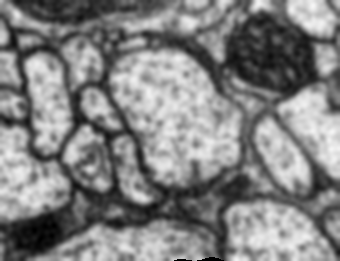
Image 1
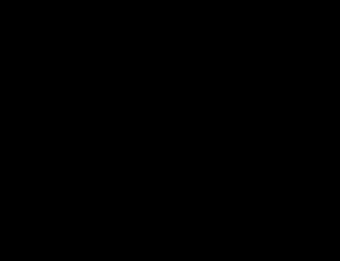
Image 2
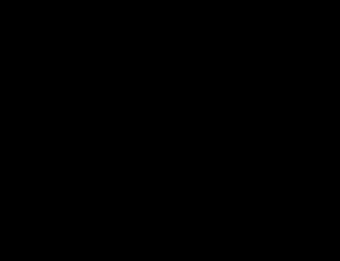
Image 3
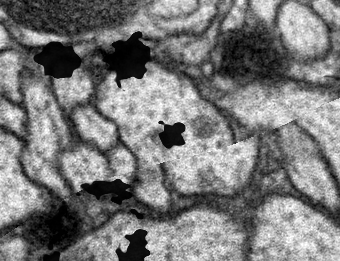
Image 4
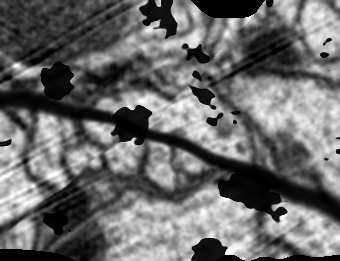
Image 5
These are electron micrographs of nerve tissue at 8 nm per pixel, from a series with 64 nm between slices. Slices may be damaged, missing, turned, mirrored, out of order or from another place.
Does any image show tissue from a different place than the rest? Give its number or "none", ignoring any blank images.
none

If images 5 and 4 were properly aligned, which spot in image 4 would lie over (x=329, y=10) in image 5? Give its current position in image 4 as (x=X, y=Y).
(x=307, y=14)

